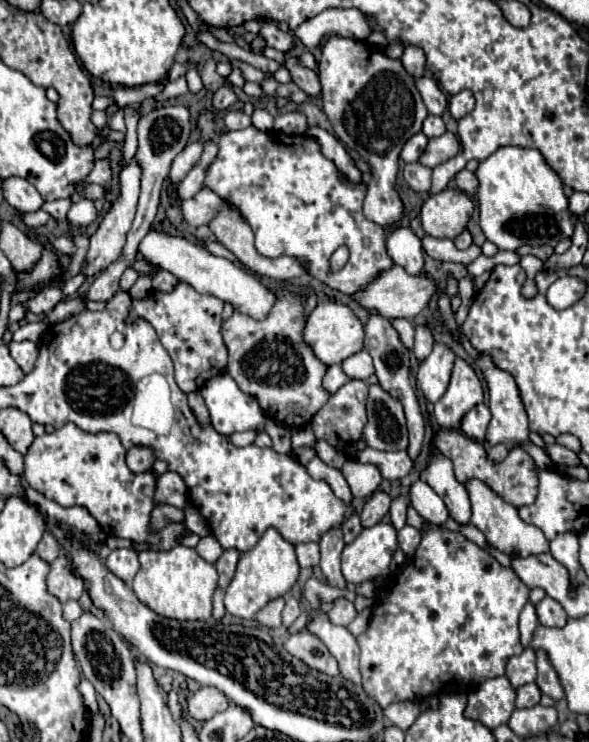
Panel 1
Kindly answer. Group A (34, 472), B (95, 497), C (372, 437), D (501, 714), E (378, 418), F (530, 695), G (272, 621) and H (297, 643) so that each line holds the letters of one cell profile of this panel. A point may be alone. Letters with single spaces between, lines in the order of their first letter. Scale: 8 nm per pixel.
A B
C E
D
F
G
H

